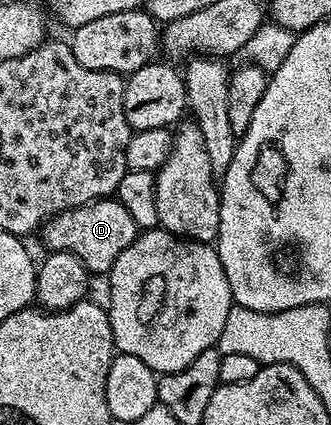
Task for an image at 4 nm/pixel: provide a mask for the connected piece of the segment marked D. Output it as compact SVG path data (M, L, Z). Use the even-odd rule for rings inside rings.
M116 198L98 199L94 203L87 203L69 211L63 211L48 220L42 228L44 243L49 252L69 251L74 257L82 261L84 268L93 276L107 276L108 271L118 261L118 253L126 249L136 239L138 228L134 217L130 217L126 205L122 205Z

